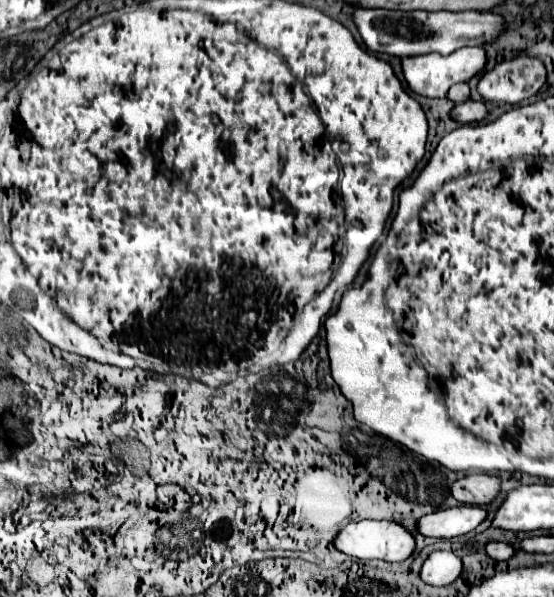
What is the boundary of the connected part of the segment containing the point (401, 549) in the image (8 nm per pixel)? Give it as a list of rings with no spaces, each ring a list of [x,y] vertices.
[[[358,521],[346,525],[336,537],[334,547],[356,559],[382,559],[382,561],[404,561],[414,551],[414,537],[394,521]]]

